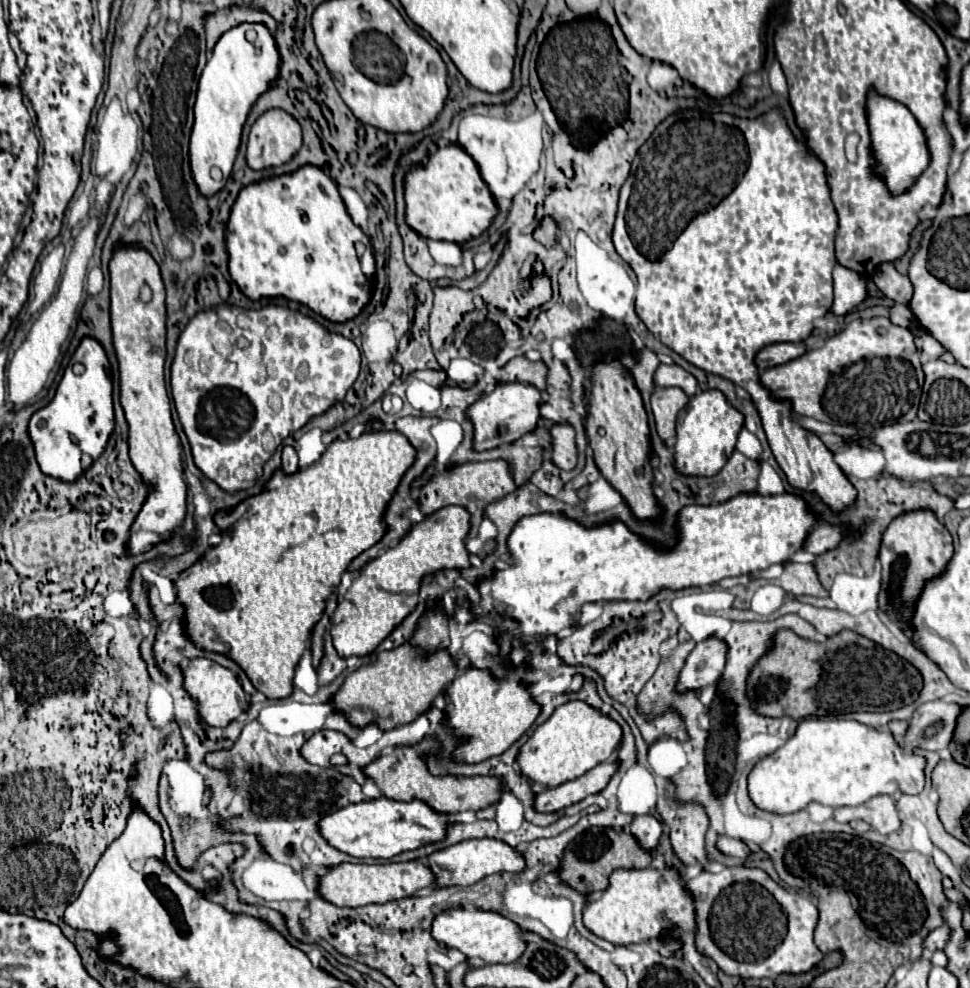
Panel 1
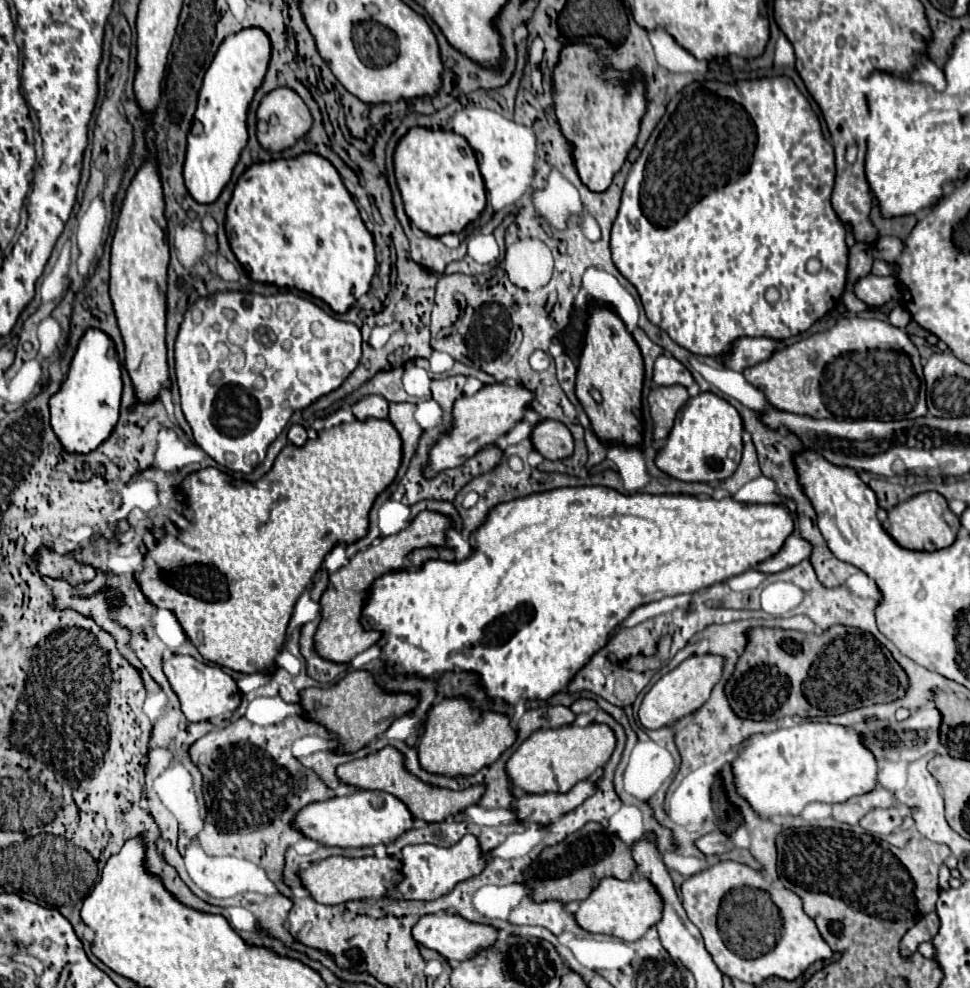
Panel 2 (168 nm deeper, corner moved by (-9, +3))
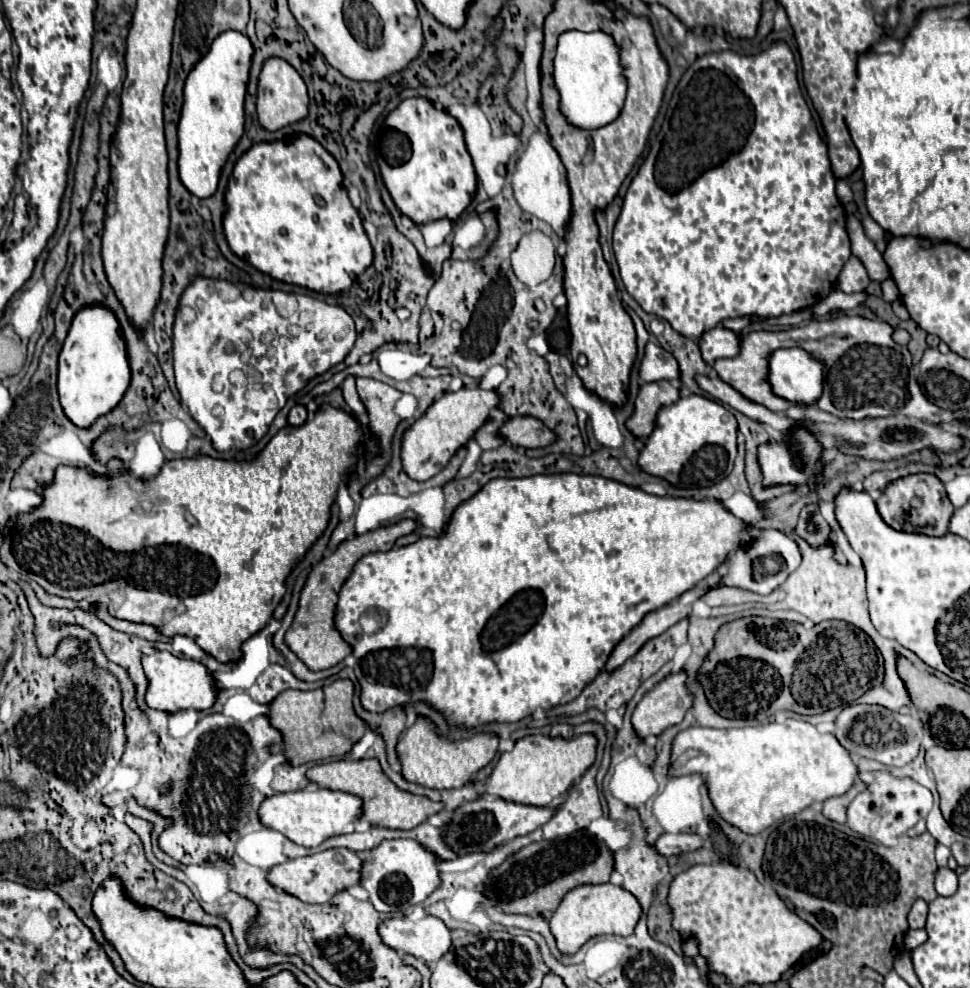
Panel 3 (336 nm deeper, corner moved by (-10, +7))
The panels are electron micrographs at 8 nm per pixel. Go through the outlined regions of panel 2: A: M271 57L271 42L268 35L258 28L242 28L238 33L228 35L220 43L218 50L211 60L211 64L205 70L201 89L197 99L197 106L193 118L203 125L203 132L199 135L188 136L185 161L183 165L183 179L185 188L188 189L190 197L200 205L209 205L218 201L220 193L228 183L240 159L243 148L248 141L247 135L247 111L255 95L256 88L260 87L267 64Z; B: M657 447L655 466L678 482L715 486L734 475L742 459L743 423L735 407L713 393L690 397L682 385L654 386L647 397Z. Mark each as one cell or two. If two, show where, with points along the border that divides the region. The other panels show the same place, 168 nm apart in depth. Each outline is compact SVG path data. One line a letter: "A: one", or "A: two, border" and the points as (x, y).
A: one
B: two, border (690, 397), (675, 414), (673, 424), (664, 443), (657, 447)

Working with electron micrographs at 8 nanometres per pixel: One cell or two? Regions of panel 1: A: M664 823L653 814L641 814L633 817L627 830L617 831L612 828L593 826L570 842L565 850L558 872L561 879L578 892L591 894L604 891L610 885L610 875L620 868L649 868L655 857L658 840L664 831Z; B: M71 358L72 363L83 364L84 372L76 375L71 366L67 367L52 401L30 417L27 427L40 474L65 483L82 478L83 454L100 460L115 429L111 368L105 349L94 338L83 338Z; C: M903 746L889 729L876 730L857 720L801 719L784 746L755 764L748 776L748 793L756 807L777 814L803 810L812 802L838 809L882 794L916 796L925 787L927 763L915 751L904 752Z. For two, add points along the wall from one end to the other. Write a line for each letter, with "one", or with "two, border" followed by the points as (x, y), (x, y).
A: two, border (627, 829), (644, 848), (654, 852)
B: one
C: one

